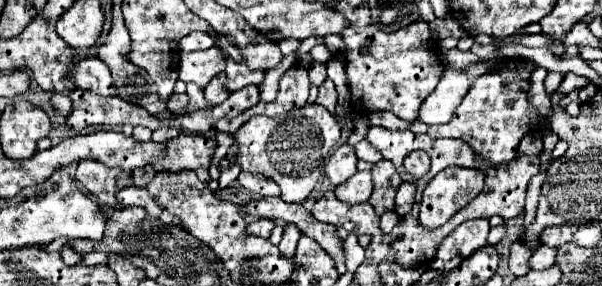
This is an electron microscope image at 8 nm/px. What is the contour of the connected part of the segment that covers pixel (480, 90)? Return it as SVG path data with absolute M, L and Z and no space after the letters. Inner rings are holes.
M506 66L496 68L496 72L488 72L476 78L470 92L464 96L462 104L456 108L454 116L446 124L434 124L428 128L428 136L432 138L458 138L472 146L476 158L490 160L492 164L508 162L516 158L518 144L524 134L538 132L538 114L526 104L526 92L530 84L530 66L526 70L506 70ZM512 82L516 88L506 88L504 84Z

